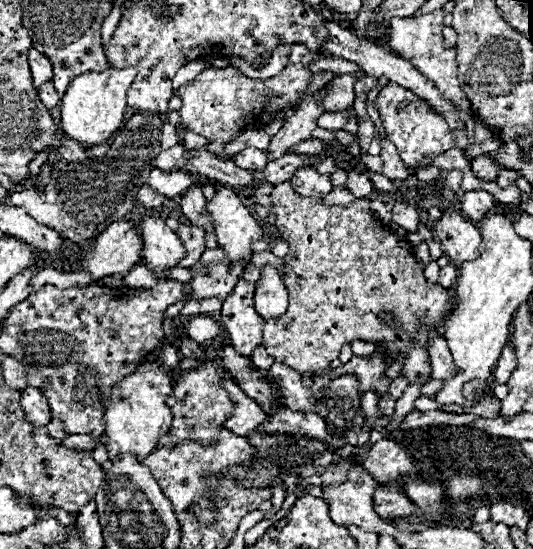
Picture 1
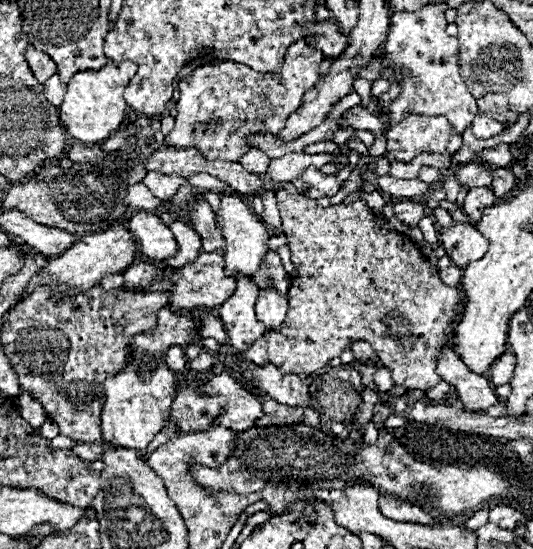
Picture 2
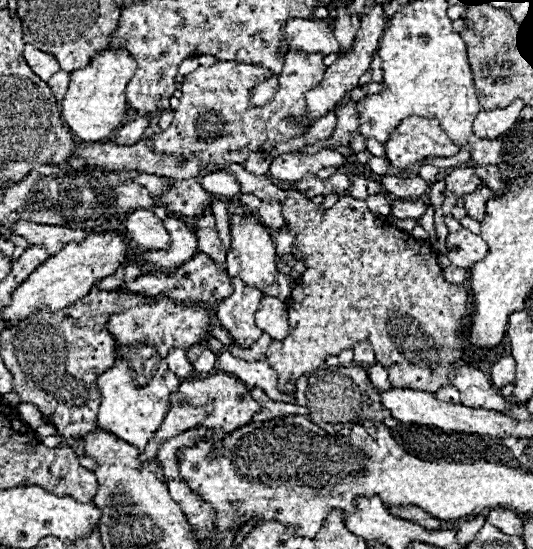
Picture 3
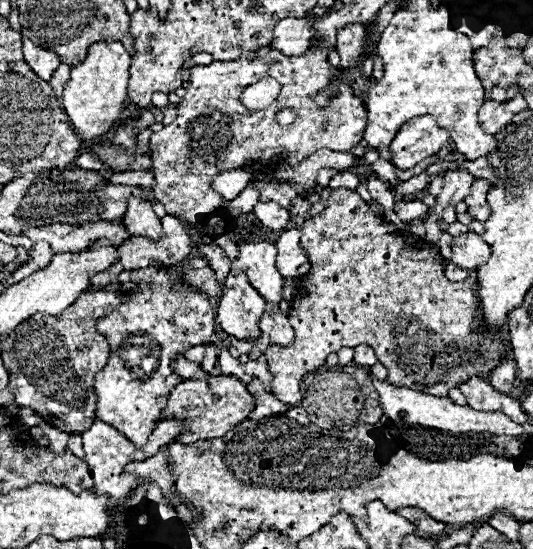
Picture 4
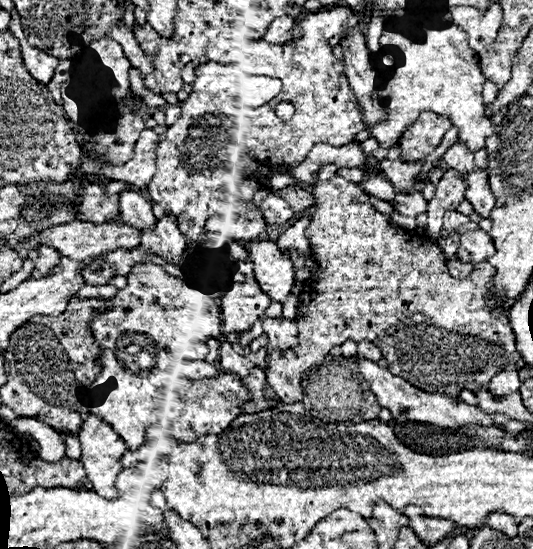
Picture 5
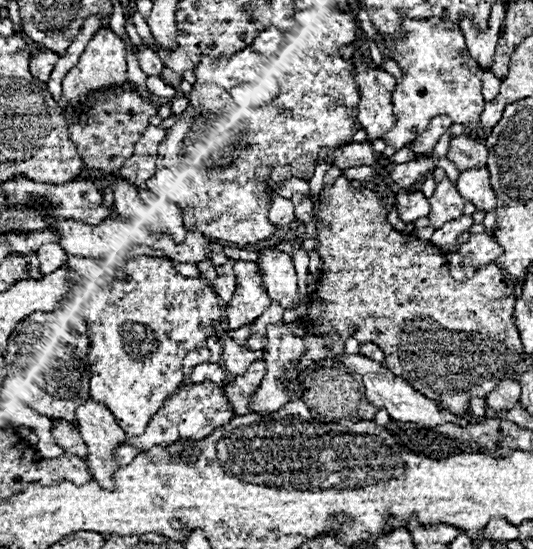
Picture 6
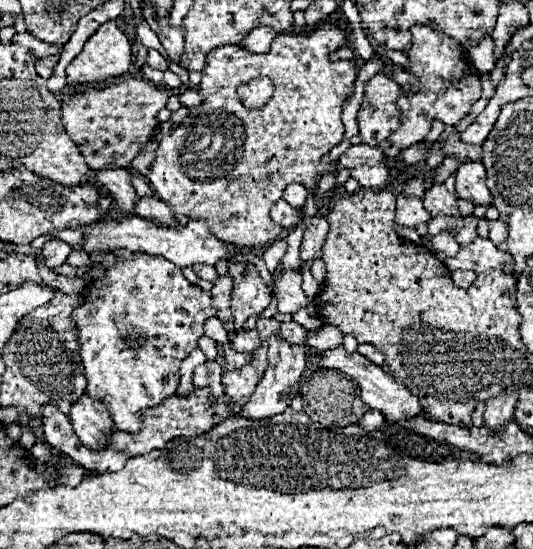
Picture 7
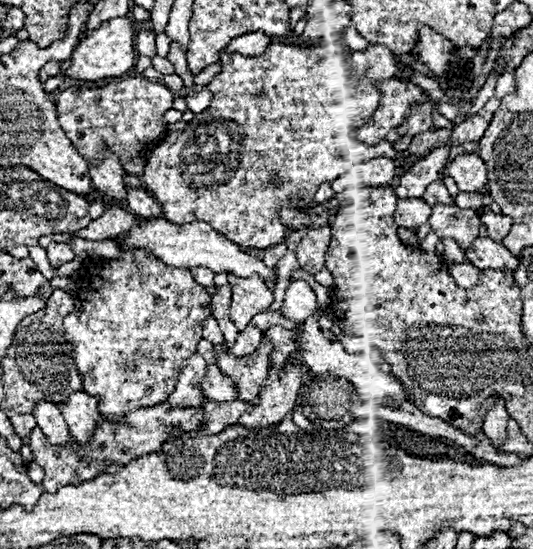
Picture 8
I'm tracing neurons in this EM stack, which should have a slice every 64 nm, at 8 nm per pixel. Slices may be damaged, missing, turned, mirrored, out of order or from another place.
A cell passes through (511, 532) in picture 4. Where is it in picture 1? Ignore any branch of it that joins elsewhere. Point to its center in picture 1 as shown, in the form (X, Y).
(511, 515)

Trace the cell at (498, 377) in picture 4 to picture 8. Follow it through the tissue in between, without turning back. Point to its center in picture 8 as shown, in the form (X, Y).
(496, 418)

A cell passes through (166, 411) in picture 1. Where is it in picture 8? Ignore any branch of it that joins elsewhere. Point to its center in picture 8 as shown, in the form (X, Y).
(137, 322)

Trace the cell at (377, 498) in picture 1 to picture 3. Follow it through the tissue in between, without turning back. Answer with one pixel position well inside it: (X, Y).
(413, 513)

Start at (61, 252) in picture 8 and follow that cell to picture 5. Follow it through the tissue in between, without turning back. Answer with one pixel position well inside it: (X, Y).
(47, 257)

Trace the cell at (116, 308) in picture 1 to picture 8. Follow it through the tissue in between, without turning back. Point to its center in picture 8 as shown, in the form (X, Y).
(40, 366)

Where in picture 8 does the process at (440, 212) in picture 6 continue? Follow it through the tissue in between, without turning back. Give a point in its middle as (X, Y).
(436, 194)

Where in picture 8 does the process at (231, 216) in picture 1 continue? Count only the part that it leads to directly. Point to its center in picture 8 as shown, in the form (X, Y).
(300, 302)

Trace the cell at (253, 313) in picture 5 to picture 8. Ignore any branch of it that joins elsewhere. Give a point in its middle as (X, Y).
(250, 295)

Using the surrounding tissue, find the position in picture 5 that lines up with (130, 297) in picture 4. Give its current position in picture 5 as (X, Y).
(129, 301)

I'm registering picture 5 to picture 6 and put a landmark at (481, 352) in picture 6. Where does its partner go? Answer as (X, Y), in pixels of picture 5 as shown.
(480, 351)

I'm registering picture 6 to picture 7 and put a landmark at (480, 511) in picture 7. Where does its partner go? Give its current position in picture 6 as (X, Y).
(482, 508)

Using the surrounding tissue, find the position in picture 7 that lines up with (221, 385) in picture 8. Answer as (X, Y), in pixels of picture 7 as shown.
(220, 381)

